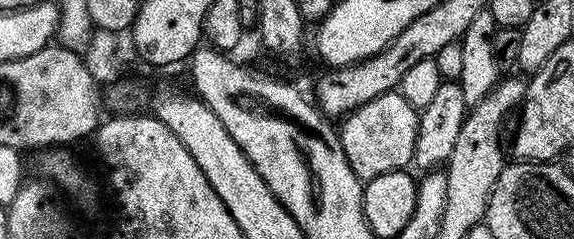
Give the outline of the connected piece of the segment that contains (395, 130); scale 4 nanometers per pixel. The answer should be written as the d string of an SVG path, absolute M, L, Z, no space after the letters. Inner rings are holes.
M397 90L384 92L379 98L359 106L351 115L344 117L342 124L345 125L340 125L339 128L341 145L343 146L343 154L347 154L347 162L357 179L364 182L375 178L379 174L408 169L417 141L418 119L418 109L413 108L411 102L407 102L407 98L403 98L400 91Z

